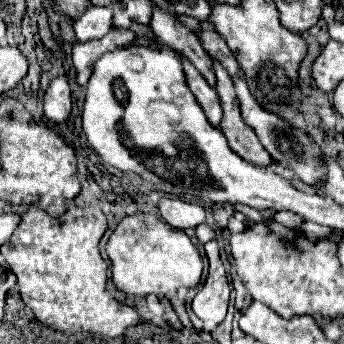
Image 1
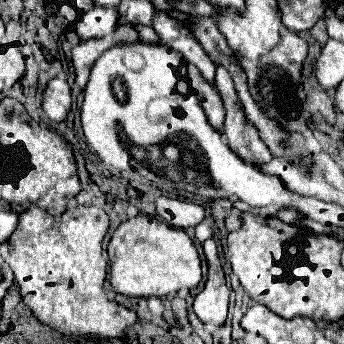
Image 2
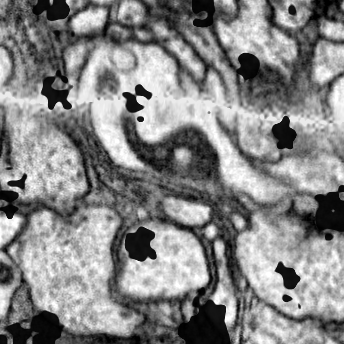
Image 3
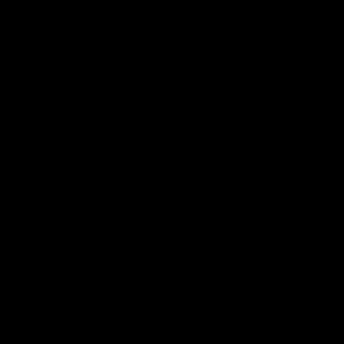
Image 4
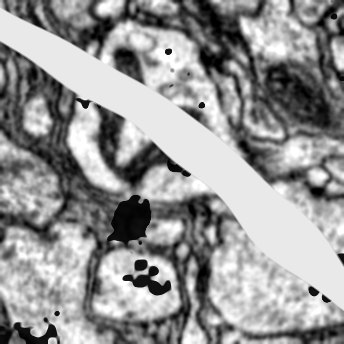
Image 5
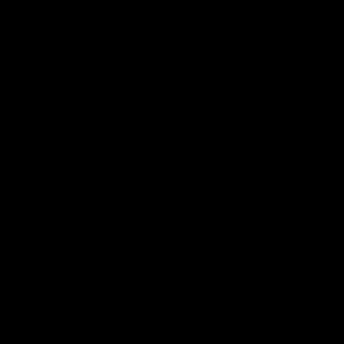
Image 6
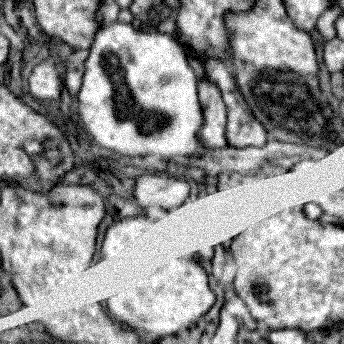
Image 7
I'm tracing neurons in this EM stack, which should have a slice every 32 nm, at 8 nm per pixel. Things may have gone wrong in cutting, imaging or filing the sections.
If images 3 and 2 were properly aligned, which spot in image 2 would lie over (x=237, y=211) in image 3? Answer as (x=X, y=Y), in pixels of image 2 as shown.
(x=228, y=210)

